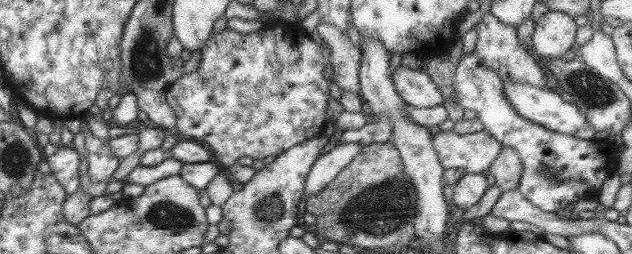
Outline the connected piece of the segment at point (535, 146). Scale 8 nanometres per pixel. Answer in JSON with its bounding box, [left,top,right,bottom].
[451,52,607,212]

